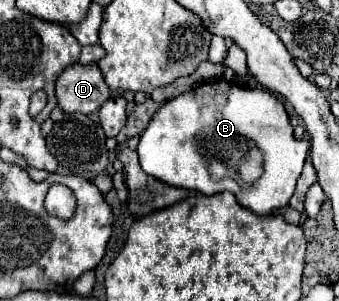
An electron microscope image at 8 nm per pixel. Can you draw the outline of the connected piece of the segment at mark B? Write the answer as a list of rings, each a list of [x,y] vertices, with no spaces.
[[[218,77],[166,101],[152,117],[136,151],[142,169],[166,185],[202,195],[230,191],[242,207],[256,215],[270,215],[288,205],[310,151],[310,141],[298,141],[294,137],[294,127],[290,125],[286,109],[272,93],[260,87],[240,87],[238,83]]]

